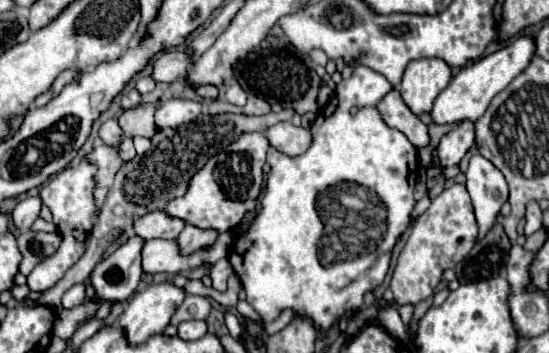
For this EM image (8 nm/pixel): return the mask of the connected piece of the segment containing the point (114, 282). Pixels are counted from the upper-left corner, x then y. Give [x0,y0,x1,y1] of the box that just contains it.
[90,235,144,303]

